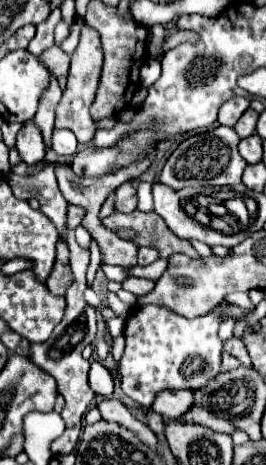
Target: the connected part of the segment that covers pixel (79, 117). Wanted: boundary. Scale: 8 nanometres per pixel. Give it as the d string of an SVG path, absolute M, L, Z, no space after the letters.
M91 27L81 29L81 41L79 47L75 49L75 53L71 55L71 69L69 69L69 77L67 77L67 87L63 91L63 97L55 109L55 127L63 127L63 129L71 129L77 137L79 143L89 143L97 131L95 121L91 119L89 107L95 99L97 93L97 83L99 83L99 75L101 75L101 63L103 63L103 55L101 55L101 41L97 39L97 33Z

